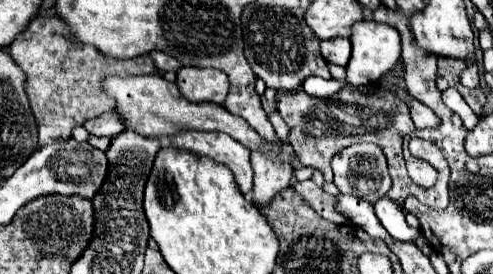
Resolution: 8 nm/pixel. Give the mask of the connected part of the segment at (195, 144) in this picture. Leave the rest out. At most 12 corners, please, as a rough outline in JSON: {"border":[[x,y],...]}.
{"border":[[177,131],[169,147],[209,157],[253,187],[249,149],[225,133]]}

